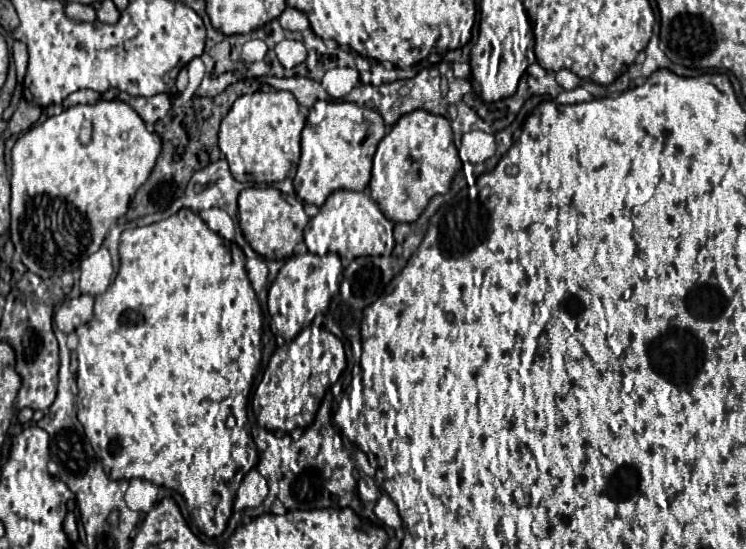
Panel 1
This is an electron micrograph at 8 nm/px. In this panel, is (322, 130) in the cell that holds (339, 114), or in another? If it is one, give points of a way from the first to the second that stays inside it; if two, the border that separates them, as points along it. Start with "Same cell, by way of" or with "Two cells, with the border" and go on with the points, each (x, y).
Same cell, by way of (330, 123)

